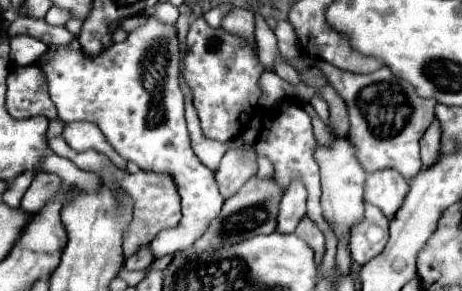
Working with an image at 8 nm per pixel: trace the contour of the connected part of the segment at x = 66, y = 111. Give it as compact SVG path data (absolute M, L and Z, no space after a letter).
M148 16L144 26L130 32L122 44L112 44L100 56L86 58L80 48L48 50L48 62L42 66L42 72L46 72L46 80L48 80L50 98L54 100L62 122L74 122L74 120L94 122L104 132L108 144L124 160L134 162L144 170L168 172L176 178L178 192L182 196L182 220L176 228L160 232L150 242L154 258L174 254L176 250L192 248L192 244L206 232L210 222L220 216L222 204L226 200L218 190L214 172L206 168L190 148L190 138L188 138L186 120L184 120L184 96L178 86L178 60L180 58L178 58L176 30Z

